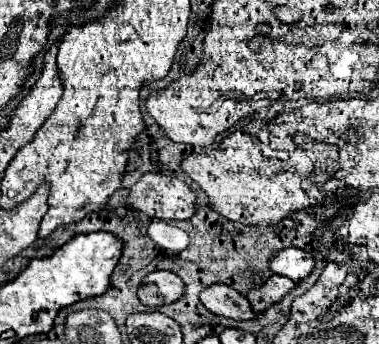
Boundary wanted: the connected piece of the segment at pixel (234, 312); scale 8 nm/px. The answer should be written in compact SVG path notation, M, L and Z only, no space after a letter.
M226 284L208 286L200 296L202 296L200 298L202 304L218 316L226 316L232 320L250 320L256 316L250 308L248 298L238 294L234 288L226 286Z

